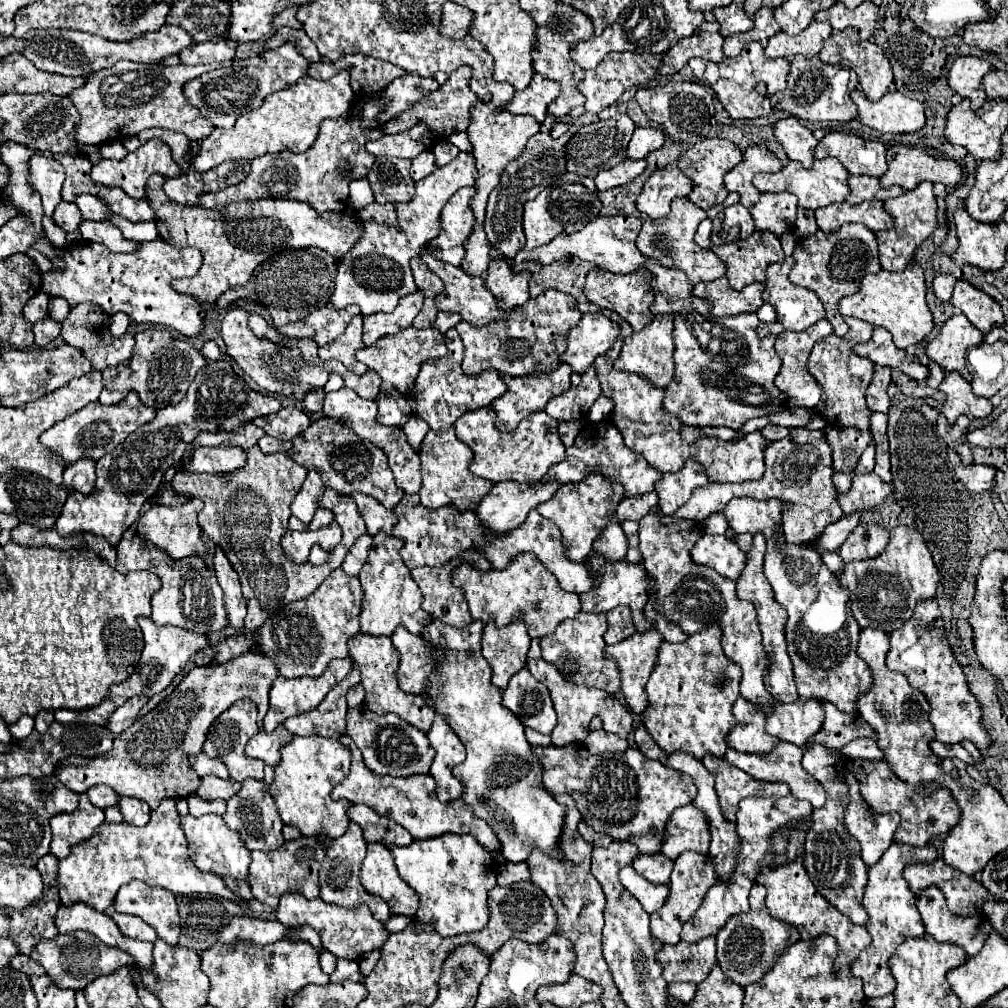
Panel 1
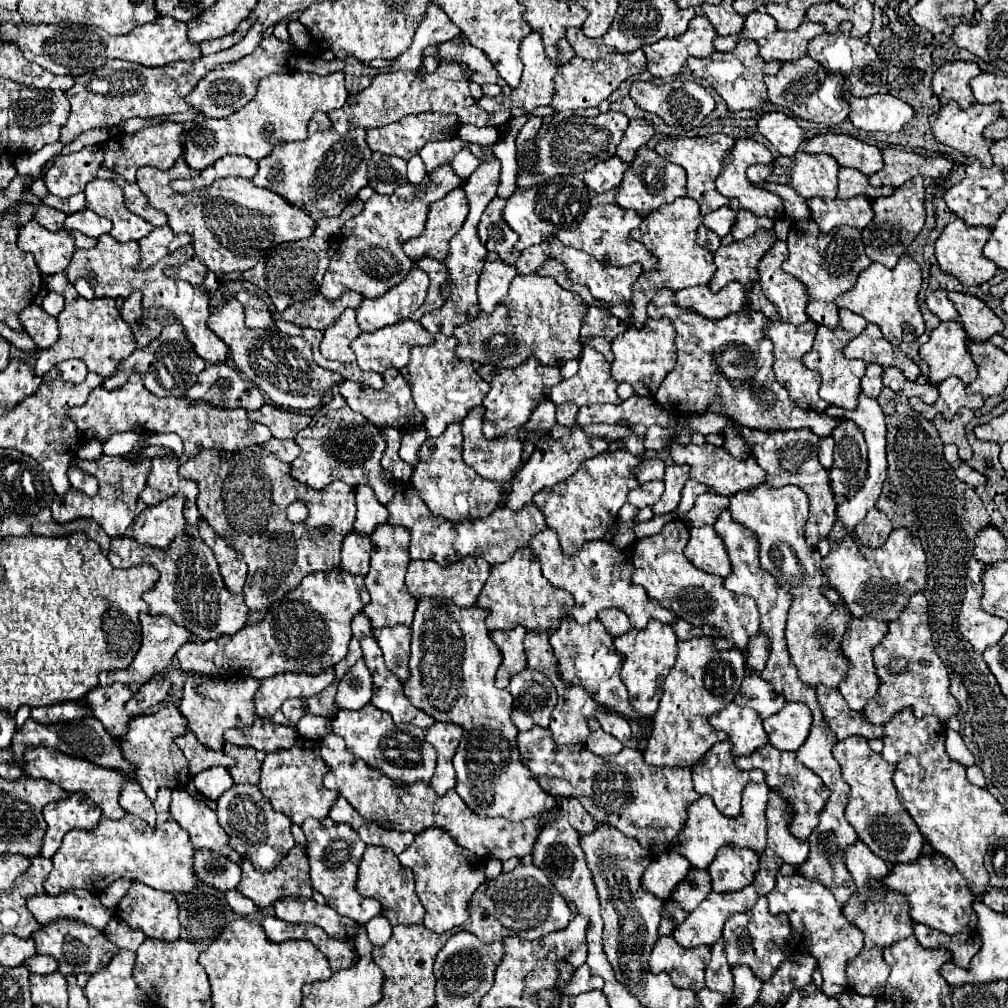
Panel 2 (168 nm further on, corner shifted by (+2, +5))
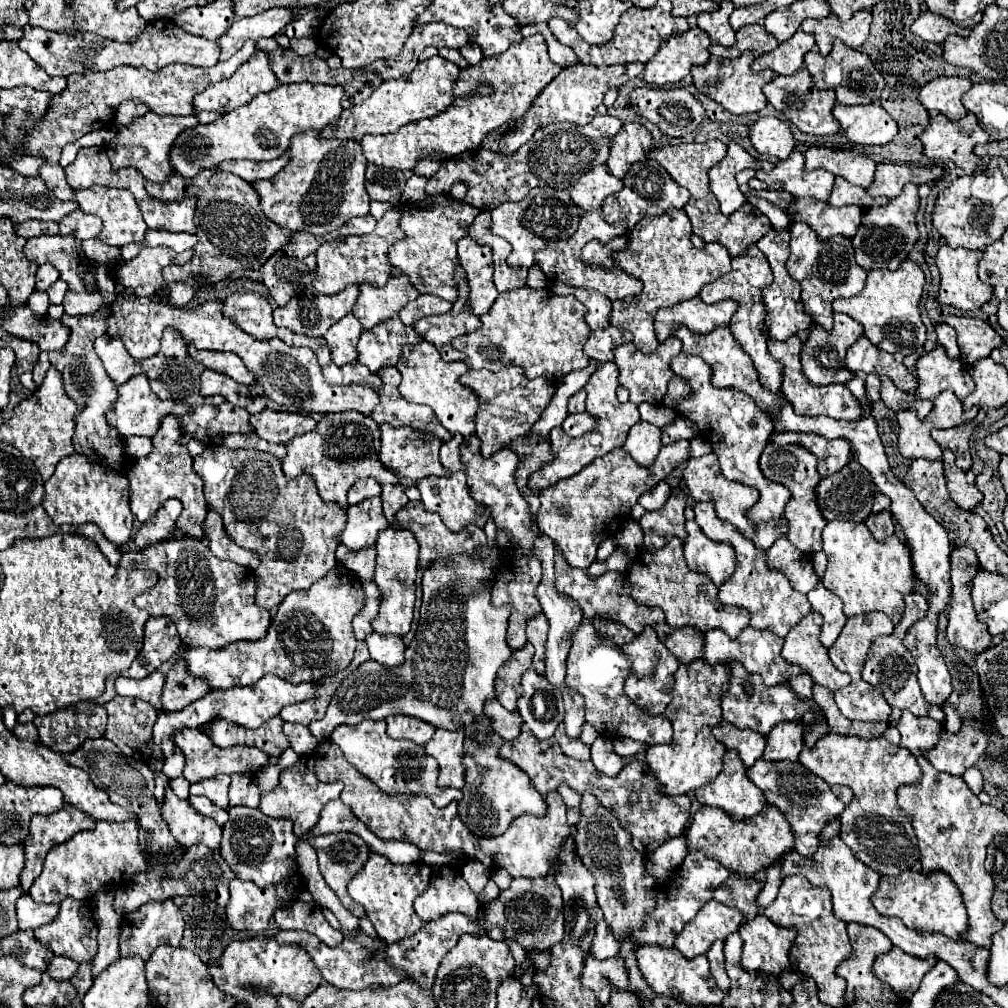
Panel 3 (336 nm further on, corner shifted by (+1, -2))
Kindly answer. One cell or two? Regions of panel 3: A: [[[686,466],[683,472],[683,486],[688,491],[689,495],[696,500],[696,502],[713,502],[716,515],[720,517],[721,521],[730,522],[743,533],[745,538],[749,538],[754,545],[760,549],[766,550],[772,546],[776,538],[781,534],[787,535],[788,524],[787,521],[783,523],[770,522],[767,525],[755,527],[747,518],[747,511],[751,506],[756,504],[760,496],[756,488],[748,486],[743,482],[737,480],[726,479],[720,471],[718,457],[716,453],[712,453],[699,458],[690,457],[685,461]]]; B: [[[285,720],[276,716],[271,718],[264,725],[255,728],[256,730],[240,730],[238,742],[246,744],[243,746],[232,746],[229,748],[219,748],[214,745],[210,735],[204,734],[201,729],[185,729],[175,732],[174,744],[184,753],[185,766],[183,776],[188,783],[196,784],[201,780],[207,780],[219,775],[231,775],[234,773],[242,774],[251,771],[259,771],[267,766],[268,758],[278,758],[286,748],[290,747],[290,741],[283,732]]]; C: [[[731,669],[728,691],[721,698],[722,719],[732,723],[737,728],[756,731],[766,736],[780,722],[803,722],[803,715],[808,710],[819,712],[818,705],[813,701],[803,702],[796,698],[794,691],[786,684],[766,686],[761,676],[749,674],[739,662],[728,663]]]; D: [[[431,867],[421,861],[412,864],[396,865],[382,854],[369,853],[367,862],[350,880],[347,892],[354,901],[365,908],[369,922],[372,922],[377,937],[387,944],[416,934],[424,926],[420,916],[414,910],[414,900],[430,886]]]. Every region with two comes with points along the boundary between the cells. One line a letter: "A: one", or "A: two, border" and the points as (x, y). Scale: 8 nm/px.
A: one
B: two, border (244, 745), (257, 747), (269, 757)
C: one
D: one

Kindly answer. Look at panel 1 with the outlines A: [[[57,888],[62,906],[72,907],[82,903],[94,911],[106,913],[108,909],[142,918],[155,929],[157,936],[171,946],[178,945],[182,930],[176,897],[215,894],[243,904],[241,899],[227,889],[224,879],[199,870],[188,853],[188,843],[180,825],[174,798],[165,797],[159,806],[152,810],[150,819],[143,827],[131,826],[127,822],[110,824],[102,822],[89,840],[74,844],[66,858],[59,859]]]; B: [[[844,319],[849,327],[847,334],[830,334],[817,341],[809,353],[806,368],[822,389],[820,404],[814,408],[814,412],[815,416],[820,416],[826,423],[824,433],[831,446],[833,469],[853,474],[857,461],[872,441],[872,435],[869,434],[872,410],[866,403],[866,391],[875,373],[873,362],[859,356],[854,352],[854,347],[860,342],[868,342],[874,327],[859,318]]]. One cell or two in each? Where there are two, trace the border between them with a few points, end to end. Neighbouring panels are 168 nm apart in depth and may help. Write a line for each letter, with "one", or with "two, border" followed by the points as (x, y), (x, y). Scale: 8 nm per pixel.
A: two, border (176, 896), (165, 887), (153, 886), (135, 878), (116, 892), (112, 907)
B: two, border (826, 425), (838, 427), (852, 426), (868, 434)

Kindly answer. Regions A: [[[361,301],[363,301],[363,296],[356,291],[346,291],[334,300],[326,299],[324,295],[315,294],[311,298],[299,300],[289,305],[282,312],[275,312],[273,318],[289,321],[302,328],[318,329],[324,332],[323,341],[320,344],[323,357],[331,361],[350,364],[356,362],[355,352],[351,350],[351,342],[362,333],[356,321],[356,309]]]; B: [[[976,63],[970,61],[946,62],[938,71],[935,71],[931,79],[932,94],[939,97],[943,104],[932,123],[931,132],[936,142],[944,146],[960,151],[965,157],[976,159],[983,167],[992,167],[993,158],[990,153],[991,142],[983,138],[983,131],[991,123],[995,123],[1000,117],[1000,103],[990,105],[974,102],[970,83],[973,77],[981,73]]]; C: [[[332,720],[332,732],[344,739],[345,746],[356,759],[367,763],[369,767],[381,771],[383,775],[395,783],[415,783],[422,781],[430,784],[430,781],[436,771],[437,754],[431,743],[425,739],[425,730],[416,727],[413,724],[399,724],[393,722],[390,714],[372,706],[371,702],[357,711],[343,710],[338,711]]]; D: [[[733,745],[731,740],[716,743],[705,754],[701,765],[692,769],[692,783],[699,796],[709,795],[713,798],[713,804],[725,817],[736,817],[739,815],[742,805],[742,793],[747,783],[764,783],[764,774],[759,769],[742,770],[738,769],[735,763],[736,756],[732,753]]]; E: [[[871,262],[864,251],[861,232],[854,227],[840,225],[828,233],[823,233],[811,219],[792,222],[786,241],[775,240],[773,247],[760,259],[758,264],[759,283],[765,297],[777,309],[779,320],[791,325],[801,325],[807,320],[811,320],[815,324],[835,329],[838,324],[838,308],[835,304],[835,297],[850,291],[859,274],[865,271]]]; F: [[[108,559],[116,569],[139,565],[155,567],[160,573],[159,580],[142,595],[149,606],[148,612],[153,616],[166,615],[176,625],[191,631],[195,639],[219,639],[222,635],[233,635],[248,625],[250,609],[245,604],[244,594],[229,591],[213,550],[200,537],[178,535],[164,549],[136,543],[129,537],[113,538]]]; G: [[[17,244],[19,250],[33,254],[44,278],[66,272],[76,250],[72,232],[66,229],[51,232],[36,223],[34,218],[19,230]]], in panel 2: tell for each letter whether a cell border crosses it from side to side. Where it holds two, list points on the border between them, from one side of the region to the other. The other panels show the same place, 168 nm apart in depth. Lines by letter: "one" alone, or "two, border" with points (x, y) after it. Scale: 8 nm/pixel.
A: two, border (355, 310), (348, 307), (324, 331)
B: two, border (943, 102), (949, 99), (963, 109), (973, 102)
C: one
D: one
E: two, border (786, 241), (787, 255), (781, 267), (794, 276), (806, 291), (805, 312), (808, 319)
F: one
G: one

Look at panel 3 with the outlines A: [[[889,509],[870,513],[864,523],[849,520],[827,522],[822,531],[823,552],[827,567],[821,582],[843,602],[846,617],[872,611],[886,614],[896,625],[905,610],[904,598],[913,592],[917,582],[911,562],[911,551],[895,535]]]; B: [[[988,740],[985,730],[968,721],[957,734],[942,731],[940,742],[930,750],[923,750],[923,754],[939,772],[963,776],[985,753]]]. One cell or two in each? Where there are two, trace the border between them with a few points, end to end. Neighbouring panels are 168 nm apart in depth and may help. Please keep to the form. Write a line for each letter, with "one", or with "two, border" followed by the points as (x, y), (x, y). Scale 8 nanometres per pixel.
A: two, border (863, 523), (878, 541), (882, 541), (888, 535), (894, 535)
B: one

